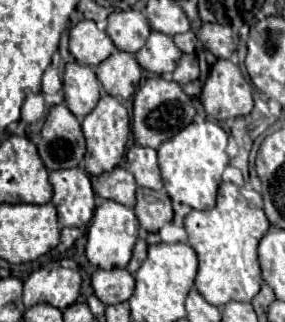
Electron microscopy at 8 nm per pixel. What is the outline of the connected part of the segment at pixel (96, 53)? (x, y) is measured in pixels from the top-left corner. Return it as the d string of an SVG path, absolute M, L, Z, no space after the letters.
M83 20L69 32L69 52L79 64L97 66L115 52L115 44L107 32L99 30L93 20Z

